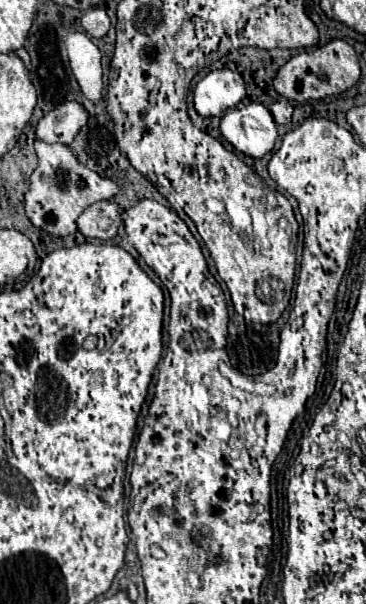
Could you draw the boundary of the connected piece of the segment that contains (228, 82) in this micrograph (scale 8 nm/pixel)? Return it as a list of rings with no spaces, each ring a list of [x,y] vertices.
[[[212,70],[194,88],[194,108],[200,116],[218,116],[242,102],[244,96],[246,88],[238,72]]]

